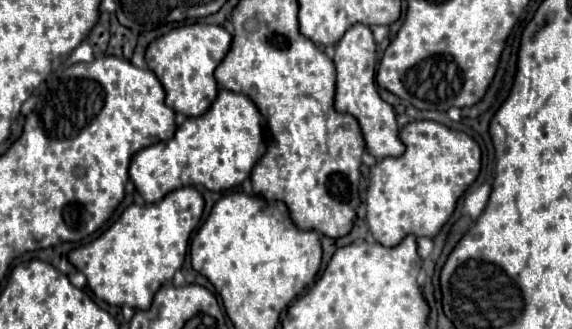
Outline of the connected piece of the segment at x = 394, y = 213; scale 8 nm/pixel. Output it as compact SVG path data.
M410 122L400 130L400 140L404 142L406 152L400 158L384 158L370 170L372 178L366 194L366 222L372 236L382 246L398 246L406 234L434 238L452 216L462 192L466 192L466 188L480 174L480 146L468 134L464 136L462 132L452 132L440 122Z

